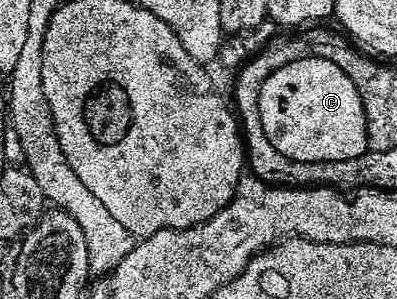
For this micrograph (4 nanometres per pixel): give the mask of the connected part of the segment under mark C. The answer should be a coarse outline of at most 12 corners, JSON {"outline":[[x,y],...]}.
{"outline":[[308,57],[258,90],[268,141],[296,161],[368,150],[360,93]]}

